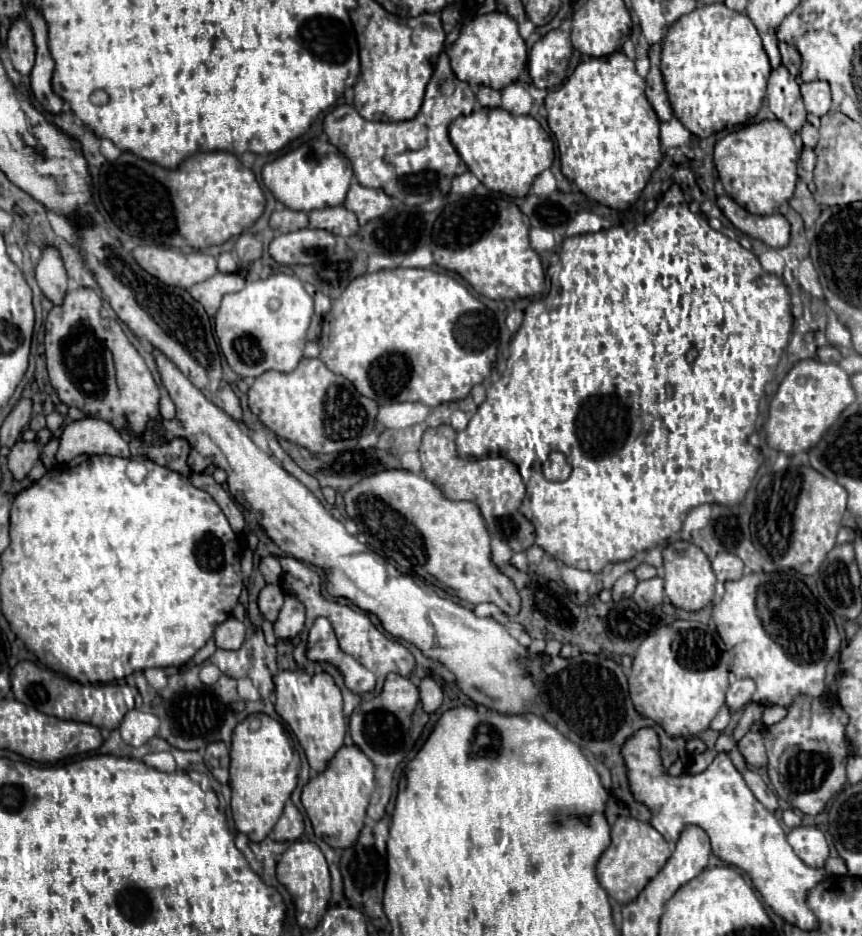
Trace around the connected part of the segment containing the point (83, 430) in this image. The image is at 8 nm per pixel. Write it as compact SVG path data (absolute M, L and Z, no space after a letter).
M103 419L73 421L63 429L55 459L59 463L69 463L75 455L81 455L81 453L131 457L129 445L111 427L111 423Z

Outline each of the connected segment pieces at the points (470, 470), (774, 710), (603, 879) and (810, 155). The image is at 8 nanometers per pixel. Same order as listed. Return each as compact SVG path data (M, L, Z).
M439 425L435 429L427 429L423 435L423 443L419 449L419 457L423 463L425 477L441 489L447 499L453 501L473 501L479 505L481 515L485 519L487 529L507 543L513 553L523 553L535 543L535 529L531 521L527 521L519 513L519 505L525 497L525 485L517 467L503 457L485 457L485 459L461 459L455 451L455 429L451 425Z
M765 707L765 711L763 711L763 717L761 717L761 721L763 721L763 725L773 725L773 723L777 723L777 721L781 721L783 717L785 717L785 713L787 713L787 709L785 707Z
M635 819L617 821L611 827L611 845L603 851L603 855L597 863L599 883L609 893L611 899L625 905L625 903L633 901L645 889L645 885L661 871L661 867L667 863L669 855L671 855L669 843L649 823L641 823Z
M803 147L803 153L801 153L801 167L803 167L807 173L813 173L813 169L815 169L815 153L813 153L813 149Z

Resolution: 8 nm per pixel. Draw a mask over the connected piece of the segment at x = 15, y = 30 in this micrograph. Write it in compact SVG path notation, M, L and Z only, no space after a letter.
M17 19L17 23L11 27L7 37L7 49L13 67L21 75L29 75L35 63L35 43L33 43L33 31L25 19Z

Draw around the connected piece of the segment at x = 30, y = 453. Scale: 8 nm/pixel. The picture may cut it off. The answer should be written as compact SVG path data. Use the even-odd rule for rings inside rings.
M19 439L13 447L11 447L11 453L9 453L9 469L13 473L15 479L23 479L33 463L39 459L39 453L41 453L41 447L35 443L35 441L23 441Z

